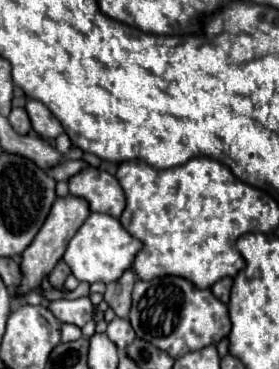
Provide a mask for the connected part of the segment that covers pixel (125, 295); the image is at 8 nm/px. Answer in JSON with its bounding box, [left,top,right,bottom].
[104,270,136,318]

